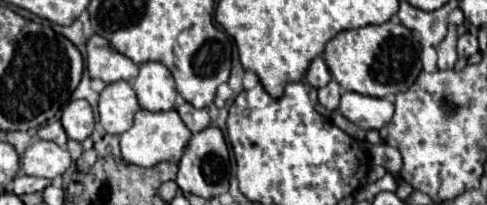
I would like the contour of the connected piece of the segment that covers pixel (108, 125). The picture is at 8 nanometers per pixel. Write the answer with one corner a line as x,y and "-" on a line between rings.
124,80
108,84
100,92
98,112
100,126
108,134
122,134
134,124
134,114
140,110
132,86

